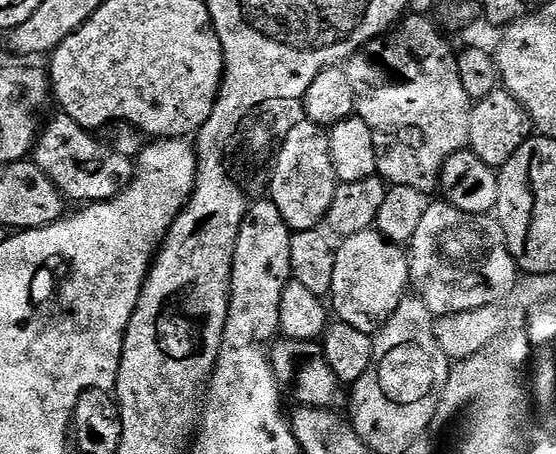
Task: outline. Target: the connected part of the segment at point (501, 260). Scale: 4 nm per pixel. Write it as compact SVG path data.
M445 201L431 202L416 229L416 237L408 244L410 281L417 298L428 305L434 316L464 313L468 309L480 309L484 305L501 304L509 300L520 276L520 268L514 262L497 218L490 215L473 215L450 206Z

